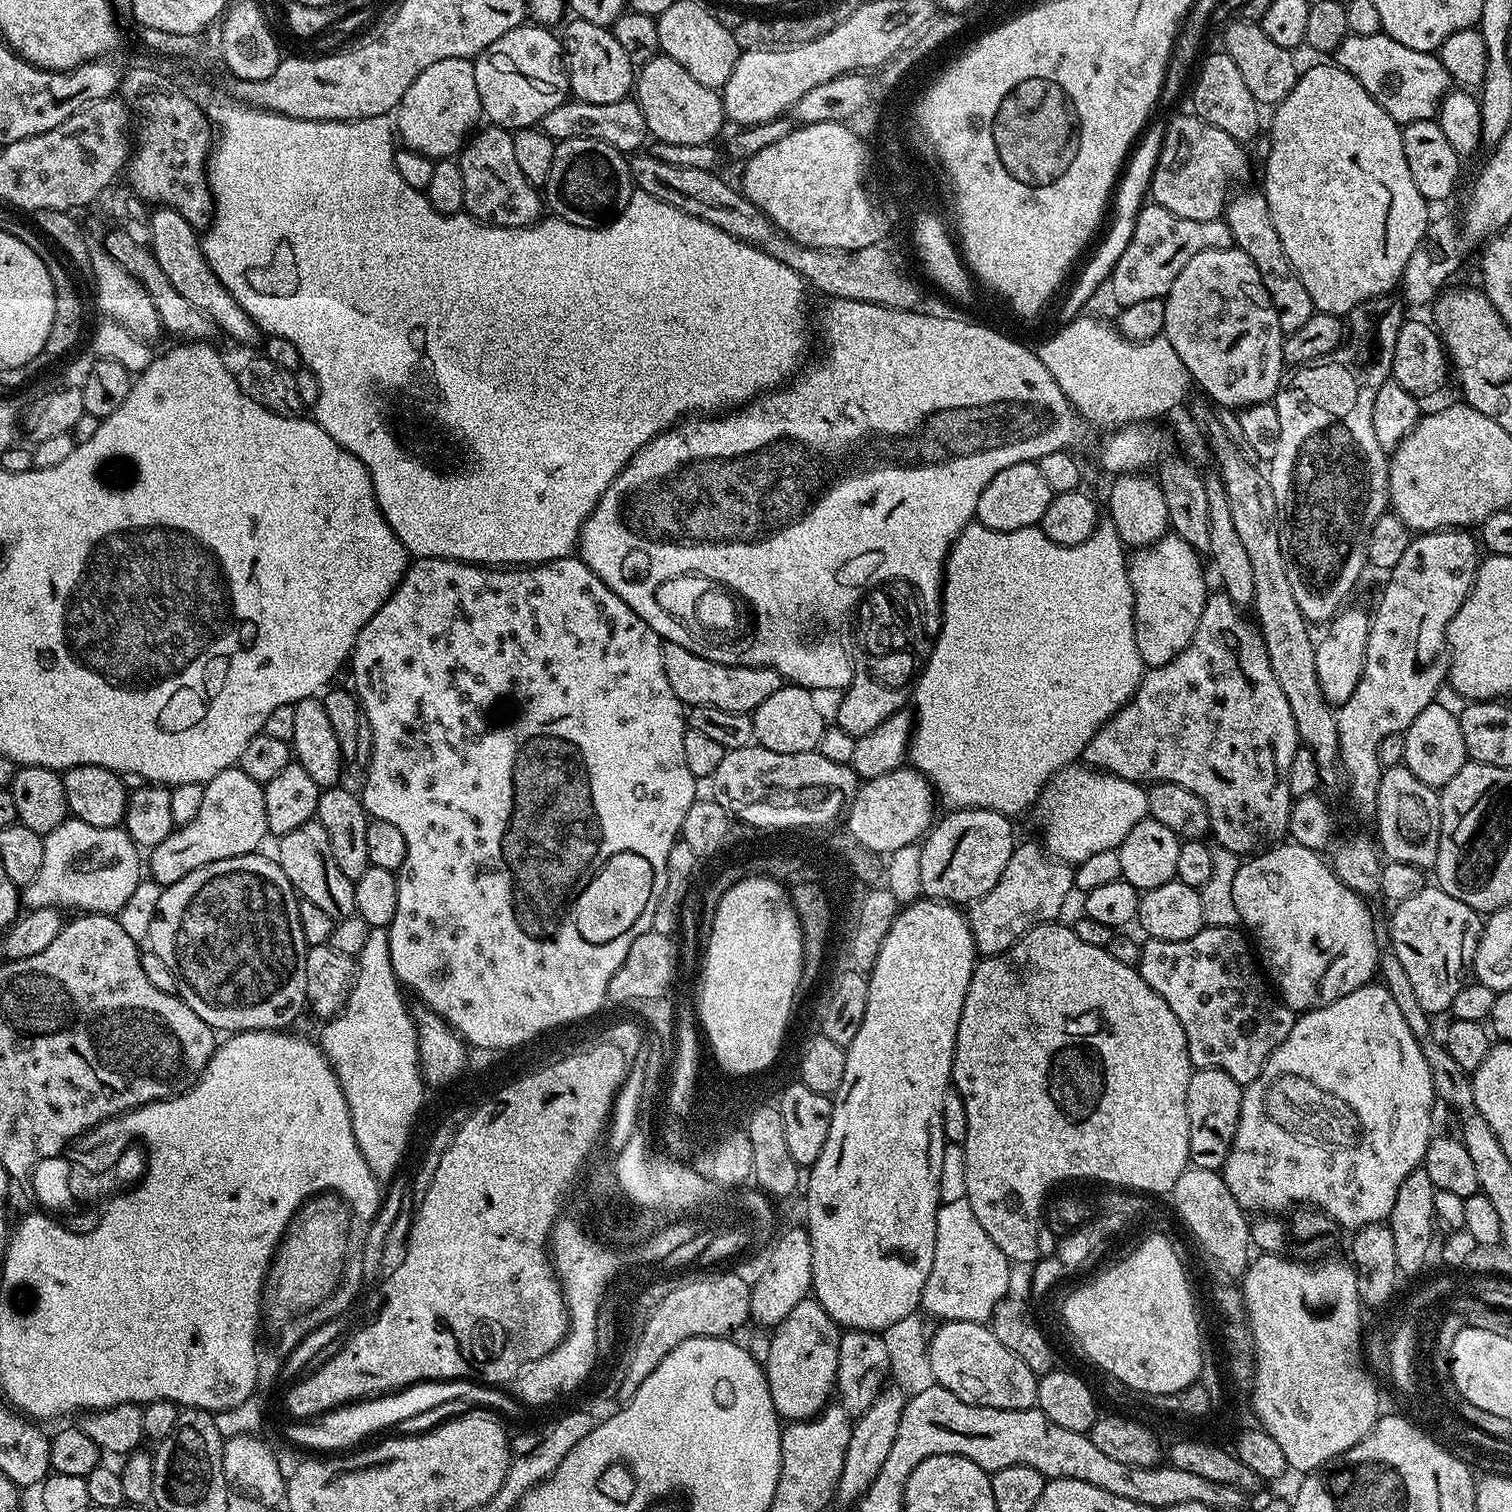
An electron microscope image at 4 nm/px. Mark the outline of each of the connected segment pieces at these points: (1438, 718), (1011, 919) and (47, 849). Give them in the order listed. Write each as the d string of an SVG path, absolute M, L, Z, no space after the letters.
M1434 702L1426 706L1426 710L1422 710L1422 714L1418 714L1418 718L1414 718L1414 722L1410 722L1410 726L1402 733L1406 742L1403 767L1408 768L1414 778L1437 790L1448 784L1450 778L1454 778L1454 774L1458 774L1458 770L1469 763L1466 742L1462 742L1460 717L1440 703Z
M1028 840L1025 844L1017 843L1012 849L1010 862L1006 862L1006 870L998 882L994 882L994 890L986 894L981 900L975 901L967 909L968 925L976 943L977 953L981 957L996 956L1005 952L1014 942L1018 942L1028 931L1039 924L1051 924L1061 919L1060 911L1068 904L1068 895L1073 895L1076 883L1076 873L1073 865L1049 856L1043 843Z
M76 817L64 820L44 837L42 870L34 882L23 885L25 909L77 908L80 914L118 914L142 879L141 849L123 827L90 826Z

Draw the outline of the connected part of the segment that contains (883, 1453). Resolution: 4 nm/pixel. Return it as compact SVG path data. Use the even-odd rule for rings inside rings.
M885 1386L878 1398L852 1425L850 1446L846 1446L846 1458L842 1466L842 1478L836 1487L835 1499L848 1506L855 1505L863 1498L866 1490L878 1478L878 1470L882 1462L890 1455L890 1446L894 1446L894 1437L898 1435L898 1422L902 1418L902 1410L906 1403L906 1393L899 1386Z

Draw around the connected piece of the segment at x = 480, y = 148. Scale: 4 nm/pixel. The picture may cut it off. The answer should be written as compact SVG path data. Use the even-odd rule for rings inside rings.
M481 127L458 153L462 190L466 190L464 211L475 220L499 228L528 228L541 219L541 193L528 181L526 174L522 174L514 159L512 132L507 128L487 127Z

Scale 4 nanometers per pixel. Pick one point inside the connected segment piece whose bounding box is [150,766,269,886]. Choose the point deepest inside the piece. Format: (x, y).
(232, 822)

